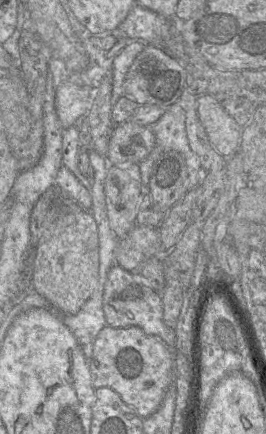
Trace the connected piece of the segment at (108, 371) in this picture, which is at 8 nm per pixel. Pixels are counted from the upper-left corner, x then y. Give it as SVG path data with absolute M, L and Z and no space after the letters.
M104 326L98 333L88 362L95 389L108 387L132 407L140 417L153 414L162 404L173 382L173 353L160 339L147 335L137 326Z

